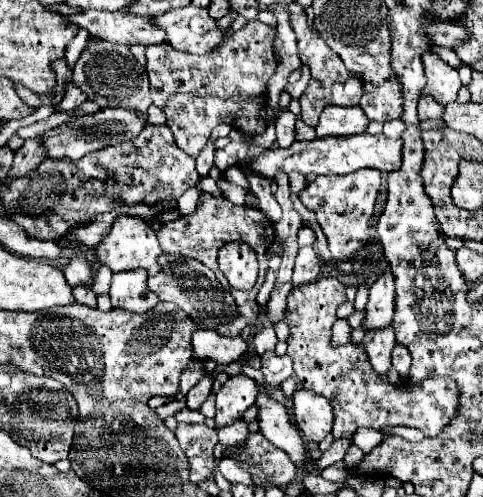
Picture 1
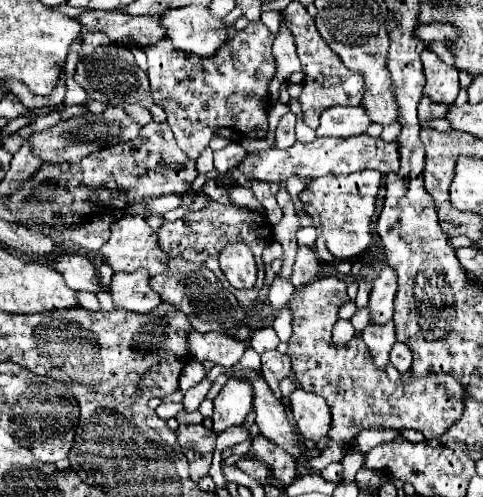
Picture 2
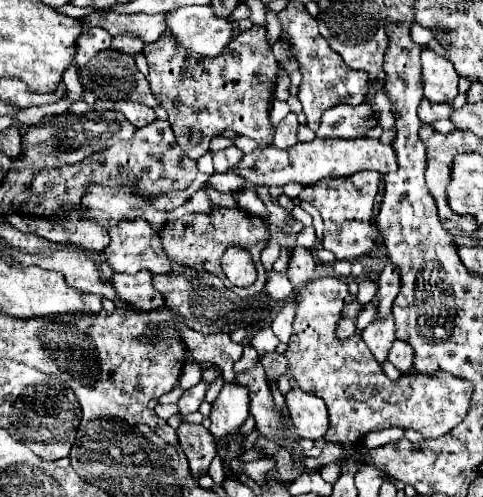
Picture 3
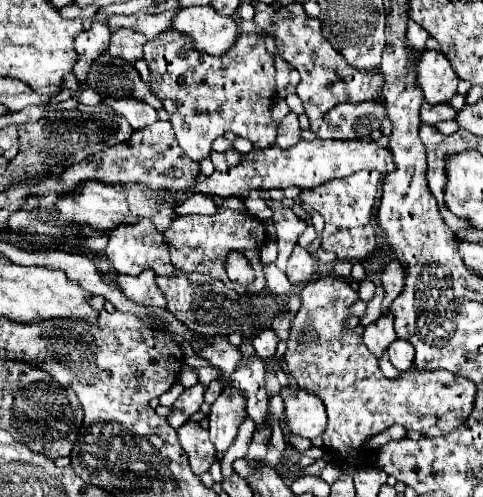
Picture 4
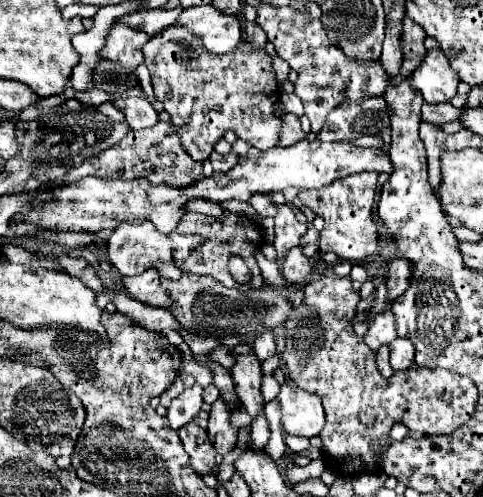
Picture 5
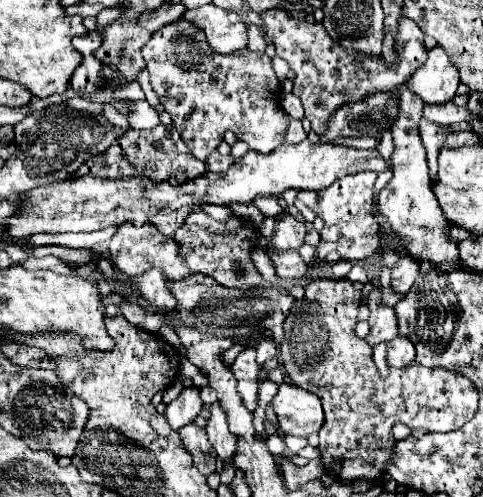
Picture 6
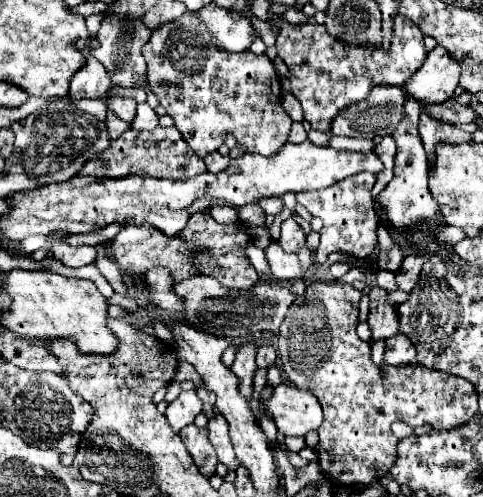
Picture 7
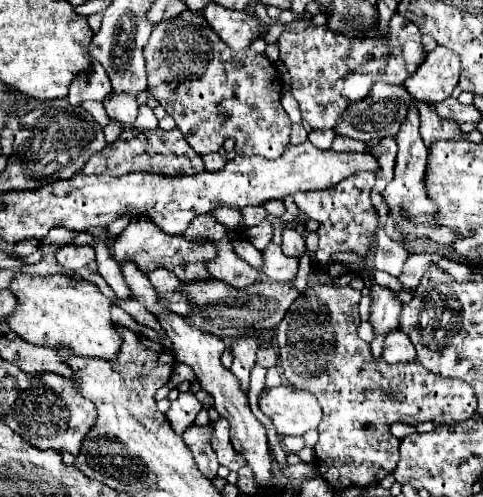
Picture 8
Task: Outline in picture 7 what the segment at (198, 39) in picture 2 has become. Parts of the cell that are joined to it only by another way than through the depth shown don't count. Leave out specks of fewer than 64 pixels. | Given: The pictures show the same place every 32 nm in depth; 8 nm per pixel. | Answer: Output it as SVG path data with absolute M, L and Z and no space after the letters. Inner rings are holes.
M212 2L192 14L208 26L208 32L214 36L216 46L224 48L224 52L248 50L250 38L254 34L248 12L228 12Z

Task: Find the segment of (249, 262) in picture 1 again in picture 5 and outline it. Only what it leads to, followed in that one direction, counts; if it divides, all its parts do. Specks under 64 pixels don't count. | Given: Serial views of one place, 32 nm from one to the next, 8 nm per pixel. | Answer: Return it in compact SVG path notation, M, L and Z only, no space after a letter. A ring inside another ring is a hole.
M232 256L232 258L230 258L230 274L232 274L240 284L246 284L246 282L250 280L248 266L246 266L244 260L238 258L238 256Z

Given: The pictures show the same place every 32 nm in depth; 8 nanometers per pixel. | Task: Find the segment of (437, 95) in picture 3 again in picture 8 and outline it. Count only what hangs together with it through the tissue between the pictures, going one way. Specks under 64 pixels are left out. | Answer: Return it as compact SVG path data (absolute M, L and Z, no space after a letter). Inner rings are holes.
M438 46L434 52L426 54L424 64L420 64L420 68L408 80L404 80L404 88L416 100L442 102L452 94L458 78L460 58L456 58L456 52Z

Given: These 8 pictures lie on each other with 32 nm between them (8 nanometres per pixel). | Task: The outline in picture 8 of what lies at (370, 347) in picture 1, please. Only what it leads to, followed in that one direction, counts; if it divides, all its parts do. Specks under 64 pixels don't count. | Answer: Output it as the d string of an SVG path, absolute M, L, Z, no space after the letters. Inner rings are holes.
M372 286L370 298L372 298L370 322L374 326L374 332L376 334L394 332L398 328L400 308L402 308L402 302L396 298L396 290L384 286Z

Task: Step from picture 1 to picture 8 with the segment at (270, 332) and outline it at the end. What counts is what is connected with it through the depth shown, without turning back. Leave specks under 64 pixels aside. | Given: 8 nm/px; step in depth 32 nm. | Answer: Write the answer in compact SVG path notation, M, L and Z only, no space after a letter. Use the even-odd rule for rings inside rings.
M260 348L258 350L256 364L264 366L264 368L270 368L270 366L276 366L276 360L278 360L278 356L276 356L276 350L274 348Z

